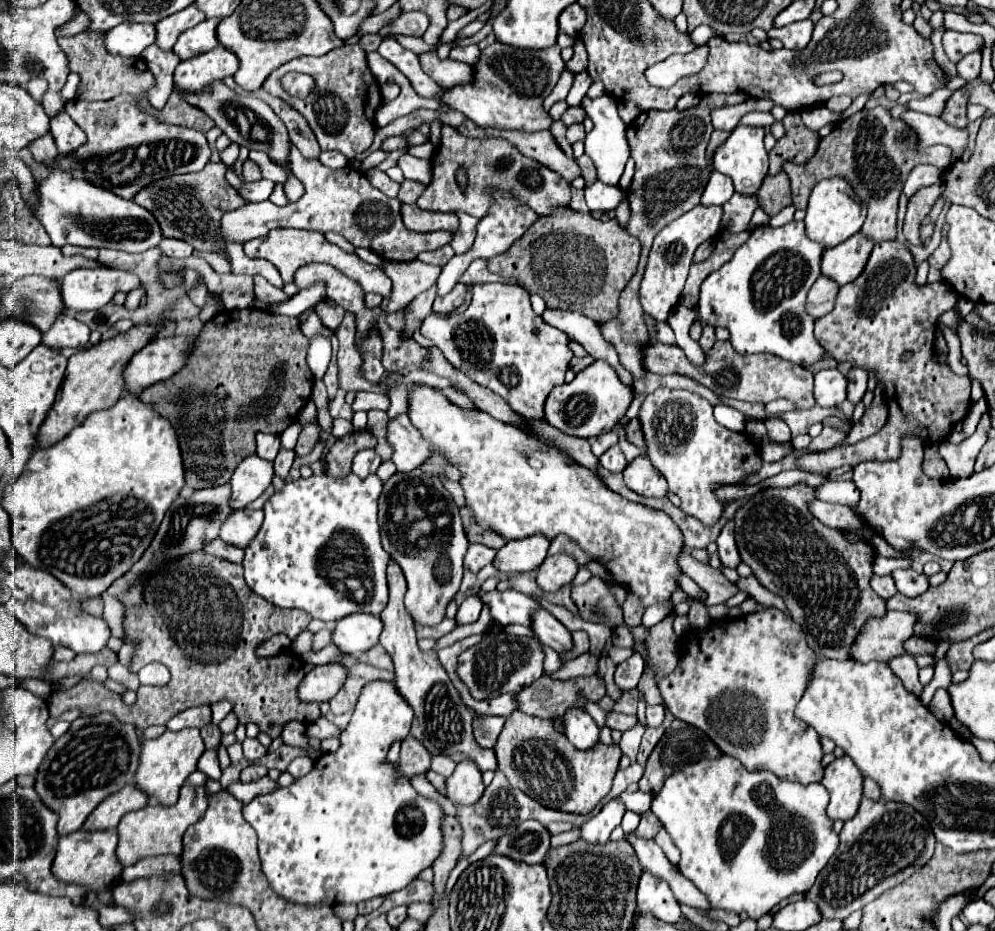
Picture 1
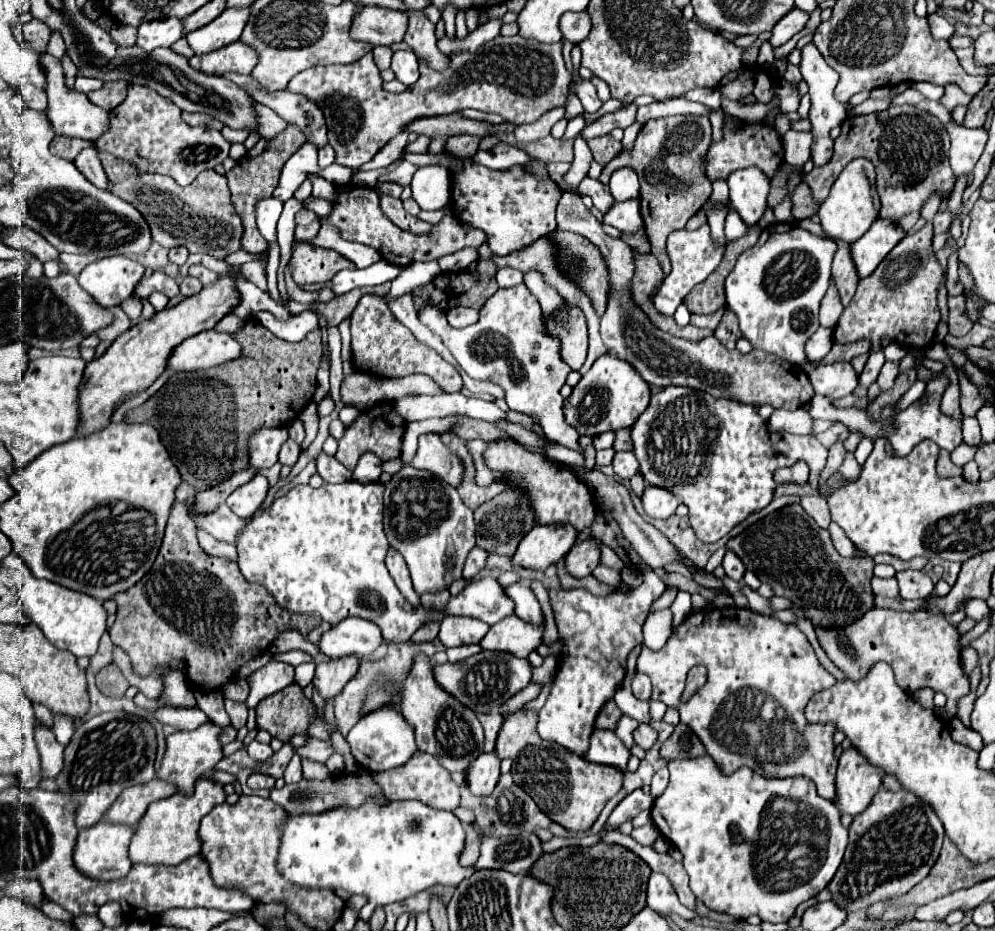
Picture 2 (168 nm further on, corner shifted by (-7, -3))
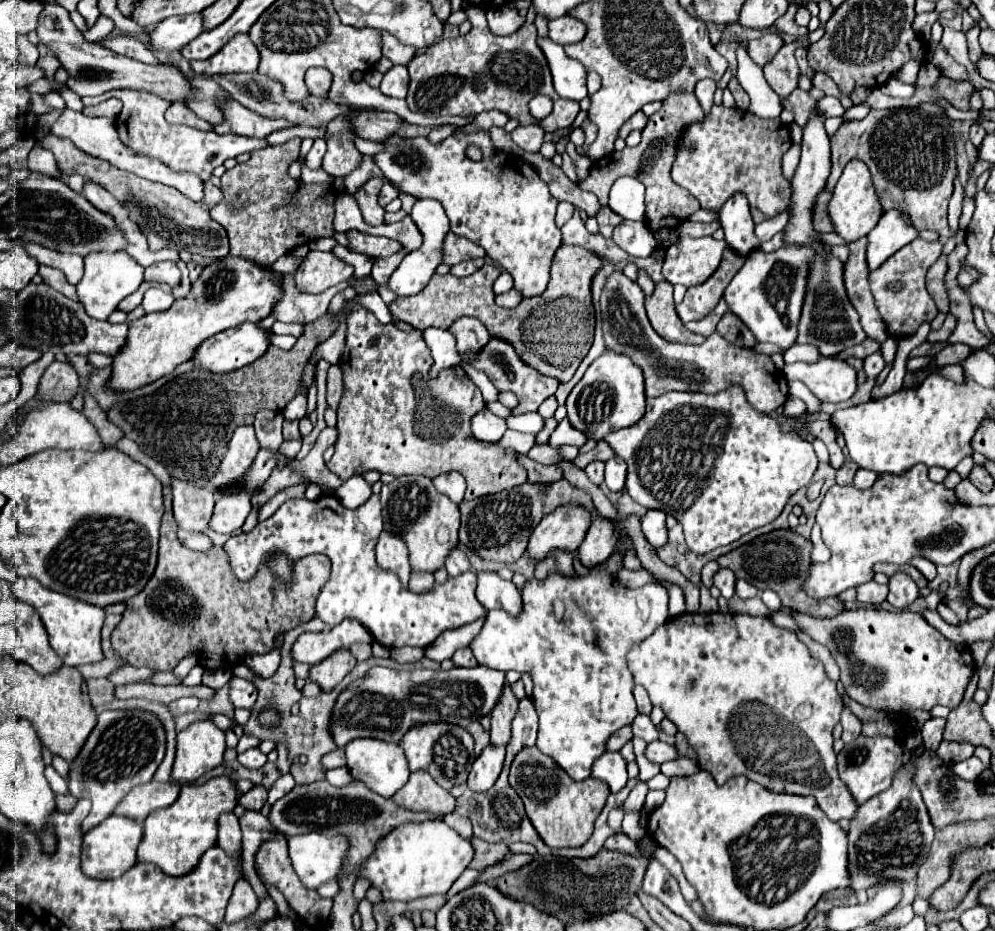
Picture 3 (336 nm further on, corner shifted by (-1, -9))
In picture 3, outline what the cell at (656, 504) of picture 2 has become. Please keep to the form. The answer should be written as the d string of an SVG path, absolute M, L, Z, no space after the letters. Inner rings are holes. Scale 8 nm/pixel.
M649 509L647 515L641 519L641 525L643 525L643 533L645 533L649 545L655 551L665 547L665 543L667 543L667 527L665 527L665 513L663 511Z

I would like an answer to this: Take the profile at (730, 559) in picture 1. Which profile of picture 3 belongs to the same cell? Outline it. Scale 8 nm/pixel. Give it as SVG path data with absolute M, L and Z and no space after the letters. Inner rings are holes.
M721 569L717 575L715 575L715 587L721 591L721 595L725 599L731 599L735 595L735 577L729 569Z

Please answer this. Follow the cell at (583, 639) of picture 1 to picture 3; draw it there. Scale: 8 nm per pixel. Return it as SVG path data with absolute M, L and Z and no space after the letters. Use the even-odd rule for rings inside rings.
M469 647L457 649L457 653L455 653L451 659L453 659L453 663L455 663L457 667L475 667L475 665L477 665L477 659L473 657L473 653L471 653Z

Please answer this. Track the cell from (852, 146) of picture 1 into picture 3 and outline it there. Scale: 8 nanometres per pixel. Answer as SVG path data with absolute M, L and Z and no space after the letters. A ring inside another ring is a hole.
M873 109L861 121L843 121L831 137L831 149L833 167L827 191L837 183L845 163L861 159L873 175L873 183L885 211L901 207L915 229L937 231L944 239L954 236L957 245L965 242L965 231L959 229L953 235L947 225L947 205L957 175L955 131L947 119L921 109Z

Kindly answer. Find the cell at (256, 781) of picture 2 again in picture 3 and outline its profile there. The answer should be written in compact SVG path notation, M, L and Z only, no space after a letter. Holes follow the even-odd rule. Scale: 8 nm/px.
M255 785L251 791L247 791L247 793L241 795L239 803L241 803L243 809L249 809L249 811L261 811L263 805L267 803L267 789L261 787L261 785Z

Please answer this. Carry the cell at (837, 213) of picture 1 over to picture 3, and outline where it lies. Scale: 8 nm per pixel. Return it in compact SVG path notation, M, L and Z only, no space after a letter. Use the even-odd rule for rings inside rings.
M853 159L847 163L847 167L843 169L843 175L839 177L835 189L833 189L833 199L829 203L829 215L831 221L837 229L837 233L847 241L857 241L859 237L865 237L879 221L879 217L883 215L883 207L881 201L875 193L873 181L871 181L871 173L867 169L867 165L859 159Z

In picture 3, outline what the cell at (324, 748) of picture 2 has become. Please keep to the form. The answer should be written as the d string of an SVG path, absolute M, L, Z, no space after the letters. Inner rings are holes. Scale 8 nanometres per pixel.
M335 749L335 751L327 753L327 755L323 757L323 767L325 767L325 769L345 767L345 751L343 751L343 749Z

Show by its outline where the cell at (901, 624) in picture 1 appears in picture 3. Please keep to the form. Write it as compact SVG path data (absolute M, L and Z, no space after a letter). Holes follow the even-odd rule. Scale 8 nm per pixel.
M855 609L841 611L829 619L793 613L793 619L809 637L831 649L841 669L845 693L865 707L895 713L911 713L915 709L931 711L935 705L953 709L961 703L975 673L969 647L945 639L919 613Z

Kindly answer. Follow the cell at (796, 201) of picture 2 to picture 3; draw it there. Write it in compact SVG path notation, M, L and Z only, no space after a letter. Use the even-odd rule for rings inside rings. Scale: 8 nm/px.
M823 191L817 197L817 205L815 205L815 211L813 211L813 225L815 225L817 231L823 231L823 233L833 231L833 223L829 219L829 211L827 211L829 201L831 201L831 191Z

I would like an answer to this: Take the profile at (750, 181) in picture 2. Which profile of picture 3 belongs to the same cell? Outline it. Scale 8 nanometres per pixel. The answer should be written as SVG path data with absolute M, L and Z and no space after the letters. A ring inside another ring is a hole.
M733 195L719 211L719 223L725 231L725 243L731 251L739 255L749 255L753 249L759 249L759 239L753 229L755 223L749 213L749 203L745 195Z

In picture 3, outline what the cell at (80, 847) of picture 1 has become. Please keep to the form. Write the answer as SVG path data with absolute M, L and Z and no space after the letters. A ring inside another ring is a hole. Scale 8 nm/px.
M111 815L105 821L101 821L97 827L85 833L83 837L83 855L81 855L81 867L83 873L93 879L113 879L121 877L129 867L137 863L137 847L143 839L143 825L129 819Z

